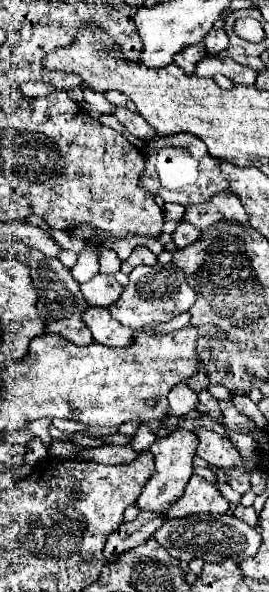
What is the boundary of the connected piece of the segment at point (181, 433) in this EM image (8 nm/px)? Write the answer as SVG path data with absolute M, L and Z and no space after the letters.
M175 429L169 437L157 439L149 451L155 457L155 475L151 475L151 479L147 481L147 485L143 487L143 493L137 499L137 507L141 511L151 511L151 513L165 513L171 505L175 505L185 491L185 485L193 473L193 457L195 457L195 449L197 449L197 437L191 429Z

